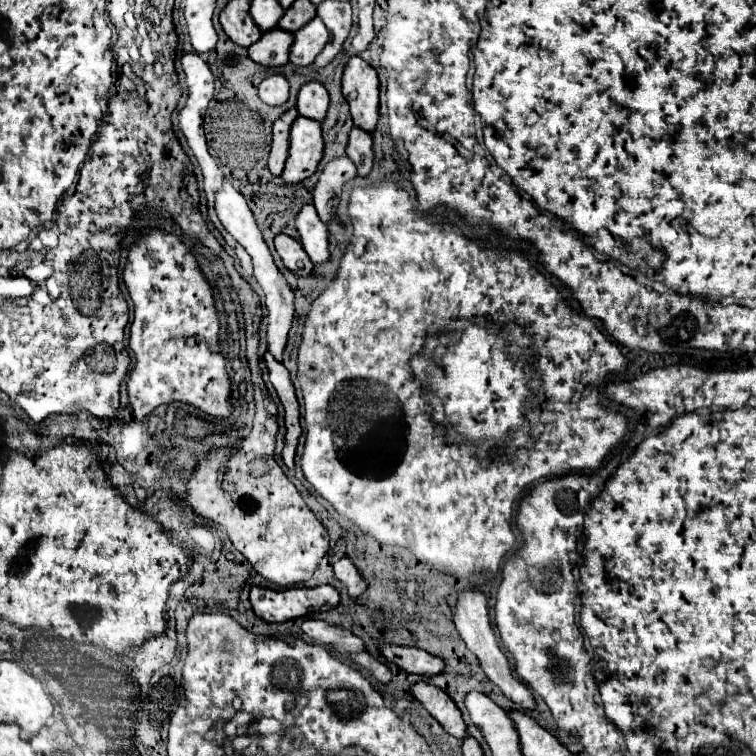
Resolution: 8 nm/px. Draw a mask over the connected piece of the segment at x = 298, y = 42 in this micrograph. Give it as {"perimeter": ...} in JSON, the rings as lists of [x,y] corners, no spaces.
{"perimeter":[[[316,16],[306,26],[302,26],[298,32],[294,32],[294,44],[290,50],[290,64],[294,66],[308,66],[314,62],[318,52],[326,46],[330,34],[324,26],[324,22]]]}

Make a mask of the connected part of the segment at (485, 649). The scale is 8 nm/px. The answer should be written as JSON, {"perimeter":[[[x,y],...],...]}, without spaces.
{"perimeter":[[[464,588],[458,592],[458,602],[456,602],[456,612],[454,612],[454,624],[462,636],[462,640],[466,642],[466,646],[476,654],[476,658],[480,660],[480,666],[484,670],[484,674],[502,690],[502,694],[512,700],[514,704],[518,704],[524,712],[530,712],[536,708],[536,700],[534,696],[530,694],[530,690],[512,676],[512,670],[508,666],[508,658],[506,654],[500,650],[498,646],[498,640],[496,640],[496,634],[490,626],[490,620],[488,620],[488,608],[486,608],[486,596],[476,590],[476,588]]]}

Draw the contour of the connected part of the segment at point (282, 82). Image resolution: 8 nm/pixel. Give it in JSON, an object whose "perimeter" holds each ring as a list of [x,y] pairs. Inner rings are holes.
{"perimeter":[[[280,74],[264,78],[258,88],[260,100],[266,102],[268,106],[282,106],[288,100],[288,92],[290,92],[290,84]]]}

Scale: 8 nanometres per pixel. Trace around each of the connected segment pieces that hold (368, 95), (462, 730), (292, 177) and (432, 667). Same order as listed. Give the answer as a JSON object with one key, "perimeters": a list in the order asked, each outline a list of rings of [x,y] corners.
{"perimeters":[[[[352,56],[344,76],[342,92],[350,106],[354,126],[374,132],[378,122],[378,74],[360,56]]],[[[418,682],[412,686],[412,694],[444,726],[448,734],[460,740],[466,738],[466,722],[462,718],[462,712],[456,708],[454,700],[444,690],[428,682]]],[[[298,116],[290,130],[290,156],[282,178],[286,182],[302,182],[312,176],[324,154],[322,124],[304,116]]],[[[382,644],[382,656],[388,662],[394,662],[398,668],[410,674],[422,674],[422,676],[436,676],[444,670],[444,660],[438,656],[428,654],[420,648],[408,648],[408,646],[392,646]]]]}

